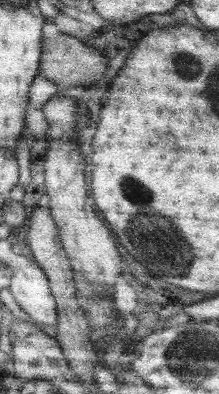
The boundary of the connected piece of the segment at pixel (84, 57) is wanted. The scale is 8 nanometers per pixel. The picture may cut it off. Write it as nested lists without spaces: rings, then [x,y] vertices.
[[[59,33],[52,38],[43,36],[43,42],[48,48],[41,52],[39,74],[55,84],[57,90],[63,92],[68,88],[74,88],[74,86],[82,86],[81,80],[84,76],[91,77],[91,83],[88,83],[88,86],[104,76],[104,70],[108,66],[106,58],[102,56],[104,51],[92,49],[87,42],[64,33]]]

